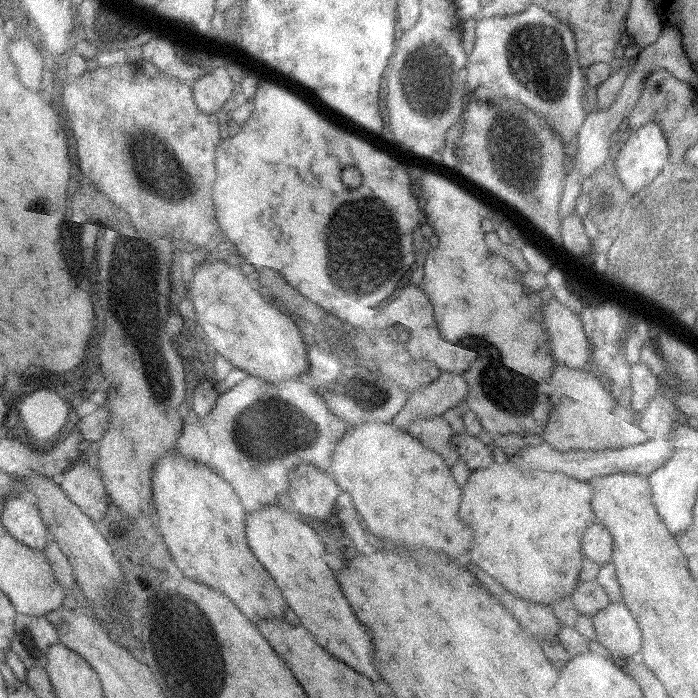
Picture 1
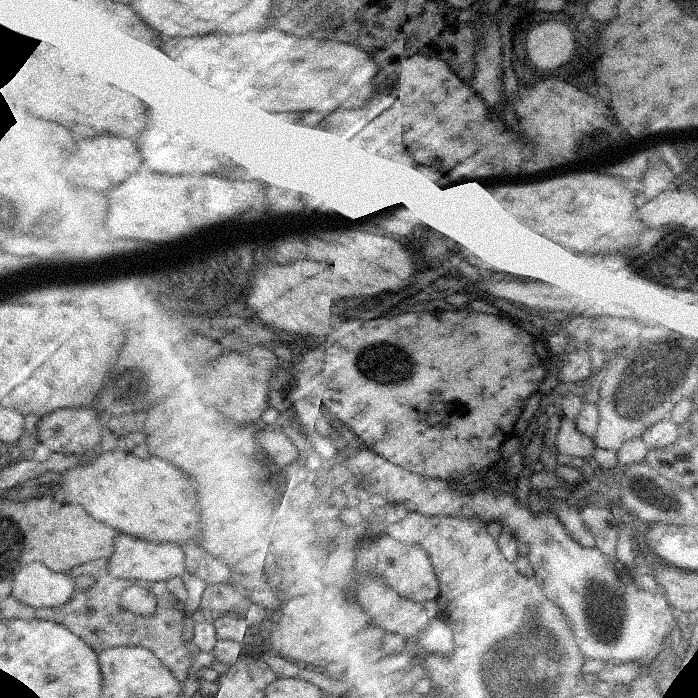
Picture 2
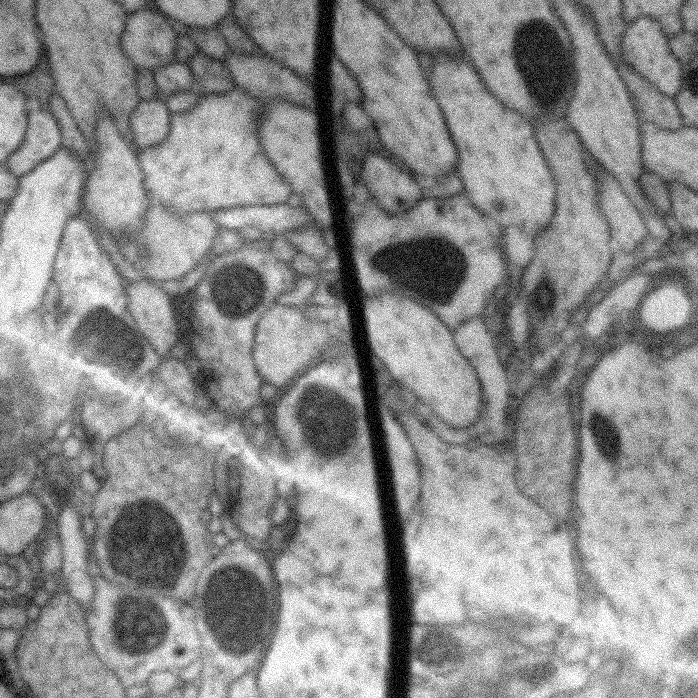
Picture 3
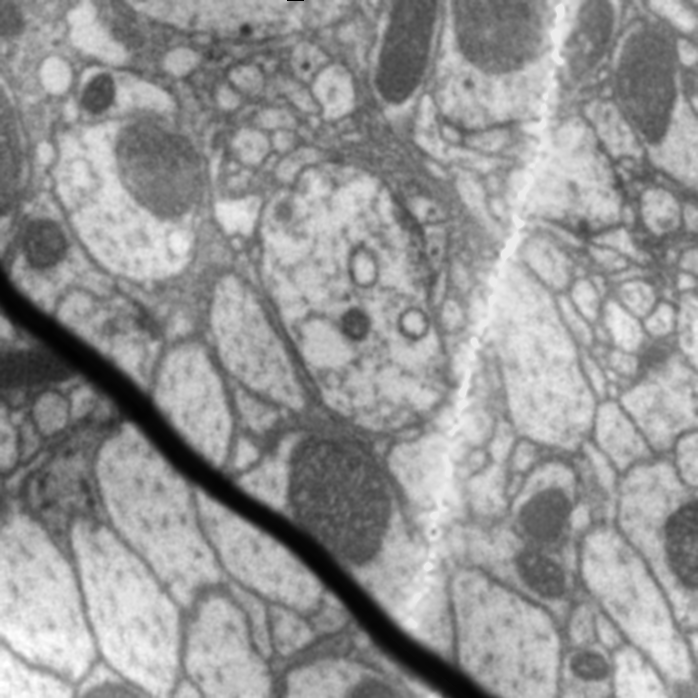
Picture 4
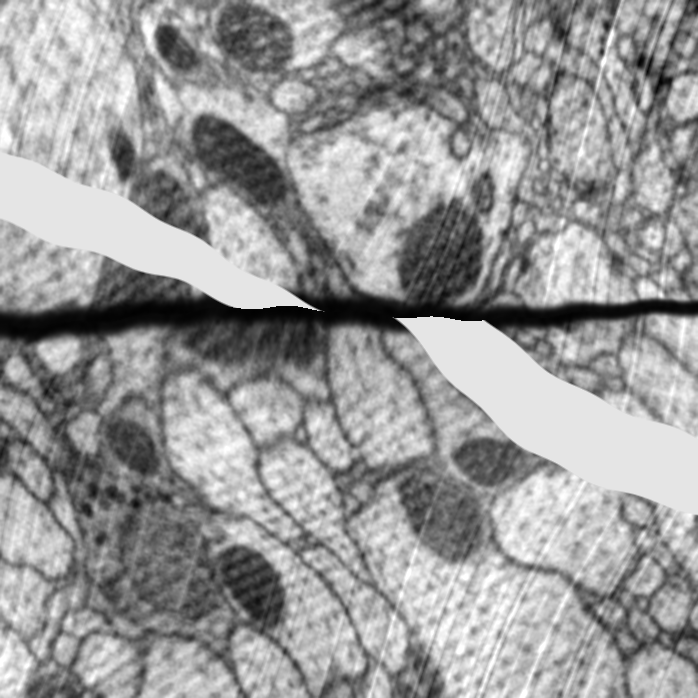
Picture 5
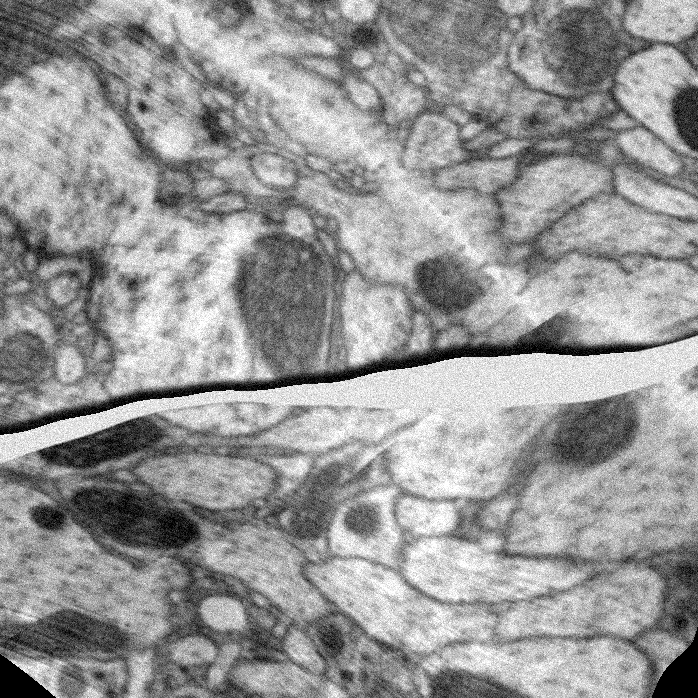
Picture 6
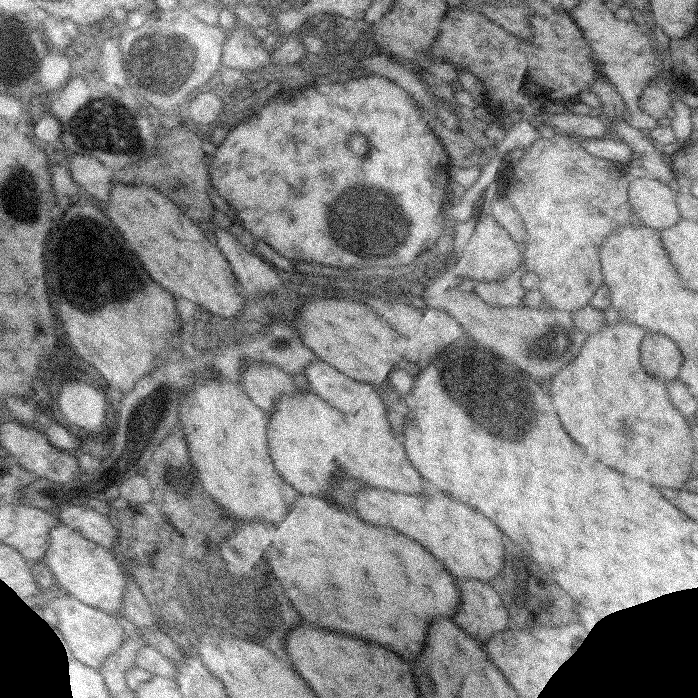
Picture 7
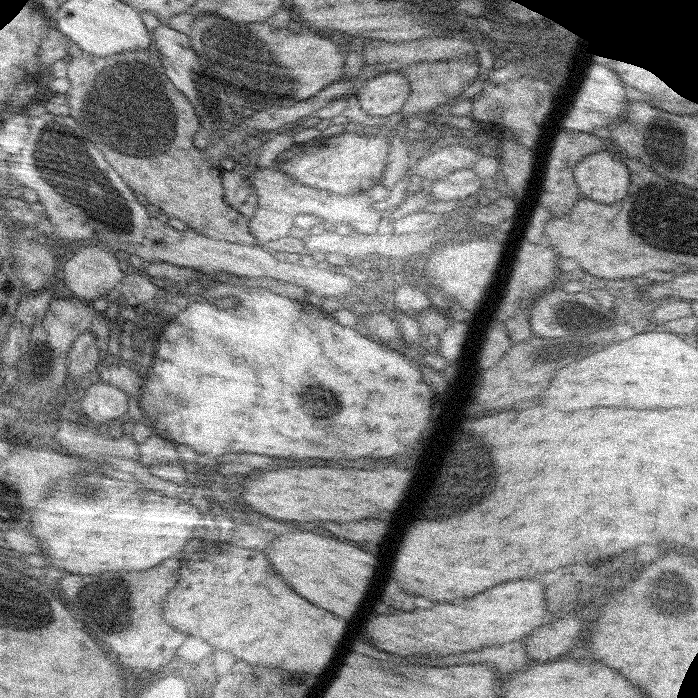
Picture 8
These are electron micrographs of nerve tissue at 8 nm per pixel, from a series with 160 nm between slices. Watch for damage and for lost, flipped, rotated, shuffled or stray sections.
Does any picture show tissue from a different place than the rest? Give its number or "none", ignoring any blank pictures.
none

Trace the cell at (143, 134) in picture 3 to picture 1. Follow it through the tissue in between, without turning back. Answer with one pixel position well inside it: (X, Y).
(598, 545)

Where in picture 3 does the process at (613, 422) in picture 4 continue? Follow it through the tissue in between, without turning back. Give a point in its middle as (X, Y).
(151, 310)

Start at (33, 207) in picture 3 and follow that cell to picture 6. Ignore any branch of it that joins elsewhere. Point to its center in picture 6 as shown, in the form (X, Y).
(635, 184)

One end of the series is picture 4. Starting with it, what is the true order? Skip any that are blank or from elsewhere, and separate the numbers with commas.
4, 8, 2, 7, 5, 6, 1, 3

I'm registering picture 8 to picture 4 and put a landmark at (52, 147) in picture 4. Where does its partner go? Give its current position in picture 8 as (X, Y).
(10, 551)

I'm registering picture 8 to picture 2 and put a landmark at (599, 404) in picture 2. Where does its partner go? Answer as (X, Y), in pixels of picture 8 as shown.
(69, 366)

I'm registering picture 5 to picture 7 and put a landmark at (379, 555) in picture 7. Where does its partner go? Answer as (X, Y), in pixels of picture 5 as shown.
(303, 574)

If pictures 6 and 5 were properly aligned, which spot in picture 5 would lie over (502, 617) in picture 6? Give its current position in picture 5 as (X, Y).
(323, 561)

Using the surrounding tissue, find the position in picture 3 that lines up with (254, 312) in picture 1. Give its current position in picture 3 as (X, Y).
(432, 392)

